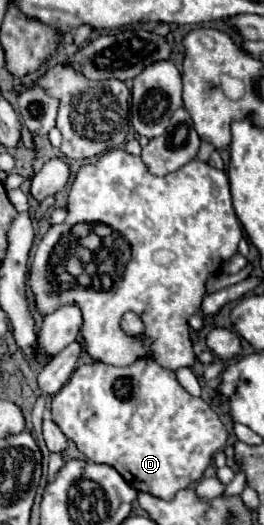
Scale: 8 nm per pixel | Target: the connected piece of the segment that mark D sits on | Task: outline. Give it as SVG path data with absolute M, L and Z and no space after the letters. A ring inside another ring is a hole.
M139 360L135 362L133 366L127 366L127 368L115 368L115 366L105 366L101 362L93 362L93 364L83 364L75 370L75 374L69 378L69 382L63 386L63 390L59 390L55 396L53 396L53 402L51 402L51 414L53 414L53 422L63 430L63 434L75 442L75 446L79 448L81 454L85 454L91 462L97 462L97 464L109 464L113 466L135 490L139 492L149 492L161 500L171 500L175 498L175 494L181 490L181 488L187 488L191 486L193 482L197 482L205 468L209 466L211 462L211 456L221 450L227 442L227 430L223 426L223 422L219 420L219 416L211 410L211 406L203 400L203 398L195 398L191 396L189 392L185 392L177 380L175 380L175 372L171 370L163 370L161 366L157 366L153 360Z

